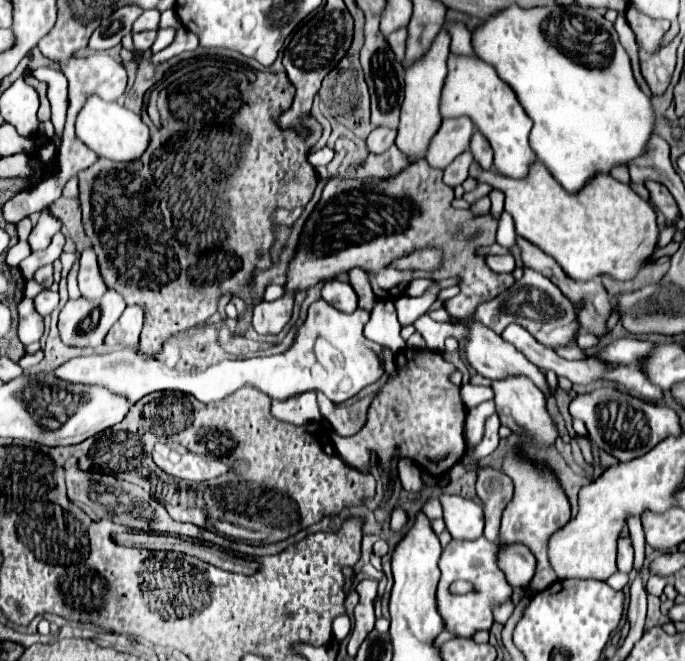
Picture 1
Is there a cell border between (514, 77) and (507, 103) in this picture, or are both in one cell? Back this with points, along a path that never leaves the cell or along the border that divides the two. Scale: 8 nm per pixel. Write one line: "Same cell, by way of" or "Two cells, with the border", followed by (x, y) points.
Two cells, with the border (480, 59), (491, 64), (496, 69), (498, 76), (516, 93), (522, 108), (524, 108), (524, 112), (530, 116), (533, 122), (530, 136)

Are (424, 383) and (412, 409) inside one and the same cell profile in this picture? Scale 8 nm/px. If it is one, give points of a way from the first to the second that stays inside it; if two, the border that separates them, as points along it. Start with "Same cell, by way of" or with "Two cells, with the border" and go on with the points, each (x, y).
Same cell, by way of (416, 393)

